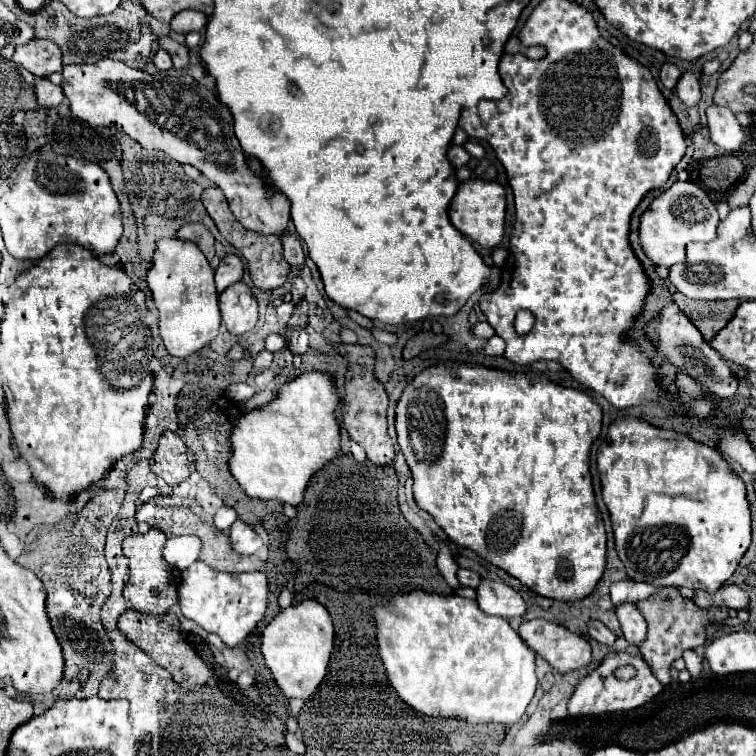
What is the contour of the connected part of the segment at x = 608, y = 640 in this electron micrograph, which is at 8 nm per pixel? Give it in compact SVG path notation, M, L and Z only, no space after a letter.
M588 621L588 635L594 637L598 643L604 643L604 645L612 645L616 641L616 635L602 623L602 621Z

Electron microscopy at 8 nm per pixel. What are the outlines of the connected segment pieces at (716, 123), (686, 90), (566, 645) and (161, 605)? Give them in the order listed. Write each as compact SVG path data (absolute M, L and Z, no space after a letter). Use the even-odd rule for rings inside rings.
M710 105L706 109L706 117L708 117L710 139L726 153L738 151L744 141L744 131L742 131L736 115L726 107Z
M686 71L678 79L678 85L676 85L676 93L678 97L688 105L698 105L698 101L701 100L701 87L700 87L700 74L693 73L692 71Z
M546 619L522 621L518 635L532 651L546 659L554 671L566 673L570 669L580 669L592 661L592 649L586 639L558 623Z
M150 529L144 535L130 535L122 541L122 551L130 559L130 579L124 587L124 597L132 603L132 607L146 615L164 615L168 607L172 607L176 599L178 575L164 561L162 549L166 543L166 533L160 529Z

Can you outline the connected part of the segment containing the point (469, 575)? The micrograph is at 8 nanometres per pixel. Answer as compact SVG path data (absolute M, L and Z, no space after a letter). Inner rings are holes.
M460 569L458 571L458 581L464 587L474 587L476 589L478 583L480 583L480 575L474 573L474 571L470 571L470 569Z

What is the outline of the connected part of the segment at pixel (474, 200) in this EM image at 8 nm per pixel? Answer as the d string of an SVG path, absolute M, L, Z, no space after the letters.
M466 181L458 187L450 207L448 215L452 225L466 237L470 237L474 243L486 249L494 249L500 245L504 237L504 215L506 215L506 189L496 181Z

